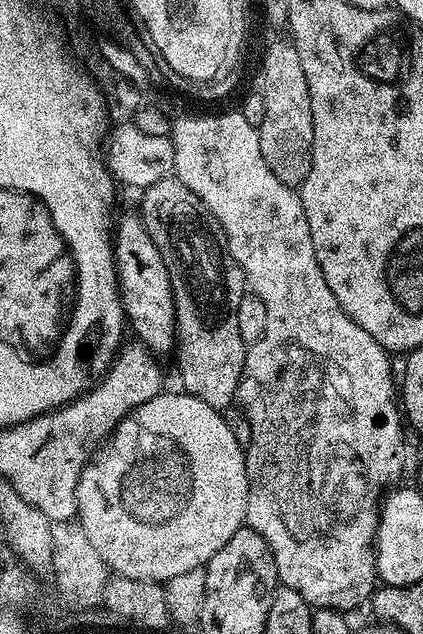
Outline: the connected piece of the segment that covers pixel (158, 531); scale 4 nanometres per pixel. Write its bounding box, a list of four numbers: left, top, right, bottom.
[76,392,249,584]

